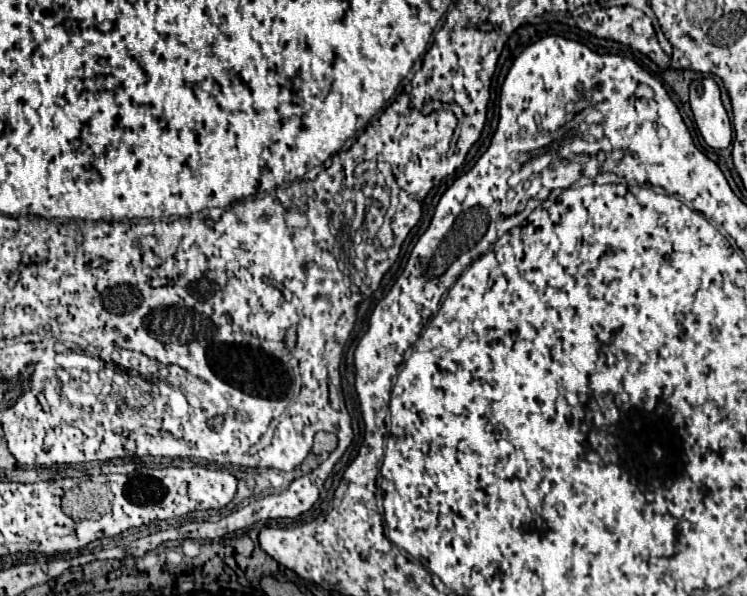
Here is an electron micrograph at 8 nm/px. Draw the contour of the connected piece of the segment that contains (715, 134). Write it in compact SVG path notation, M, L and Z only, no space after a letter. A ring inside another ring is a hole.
M701 78L691 84L691 112L703 140L711 148L727 148L731 144L731 122L713 78Z

